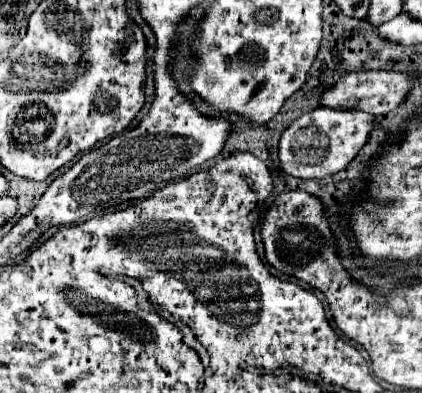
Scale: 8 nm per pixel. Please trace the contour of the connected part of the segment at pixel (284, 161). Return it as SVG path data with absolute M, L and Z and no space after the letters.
M315 109L293 121L279 141L279 161L285 173L301 179L321 179L343 171L355 155L365 147L369 135L375 127L375 115L363 113L359 109L335 111L335 109Z

